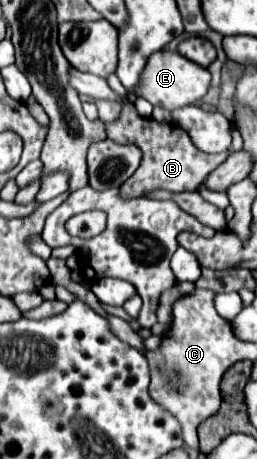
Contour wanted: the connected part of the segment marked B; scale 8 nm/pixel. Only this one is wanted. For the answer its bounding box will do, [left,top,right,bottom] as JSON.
[107,103,229,199]

